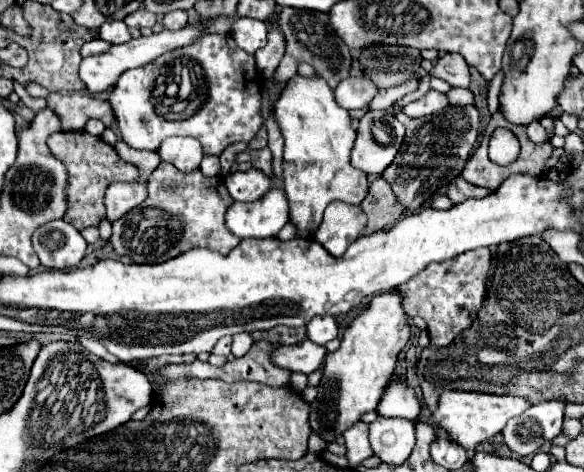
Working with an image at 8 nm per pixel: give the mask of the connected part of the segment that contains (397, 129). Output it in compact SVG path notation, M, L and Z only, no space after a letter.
M366 112L362 116L360 126L358 126L358 136L356 136L356 142L352 148L352 166L358 170L364 170L366 174L382 174L390 166L392 158L396 156L396 152L402 144L402 138L404 138L404 126L396 118L392 118L390 120L390 126L394 130L392 144L388 144L388 146L378 144L370 130L374 118L380 118L380 114Z

